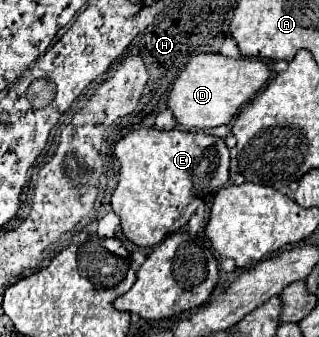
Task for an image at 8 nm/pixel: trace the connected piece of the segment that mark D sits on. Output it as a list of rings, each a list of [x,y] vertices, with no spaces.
[[[197,54],[185,66],[169,92],[169,110],[177,124],[187,130],[209,130],[229,124],[235,114],[249,104],[267,82],[271,70],[257,58],[225,58],[221,54]]]

